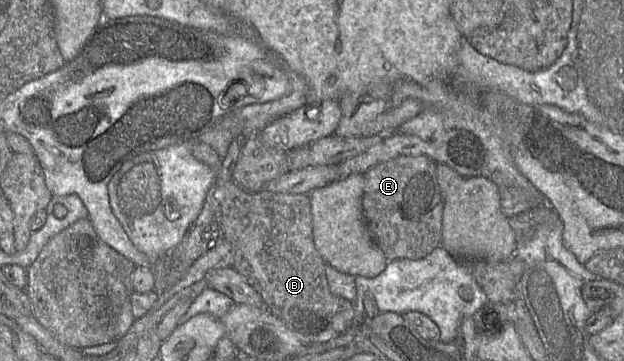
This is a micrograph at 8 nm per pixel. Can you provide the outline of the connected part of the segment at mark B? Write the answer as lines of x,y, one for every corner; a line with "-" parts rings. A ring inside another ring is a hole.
193,141
192,155
214,171
216,198
220,205
222,238
230,242
234,252
233,268
261,296
266,309
279,318
303,343
327,342
356,324
352,303
331,293
325,261
315,248
312,233
310,195
272,193
263,190
249,193
232,180
231,171
222,166
222,159
206,143

